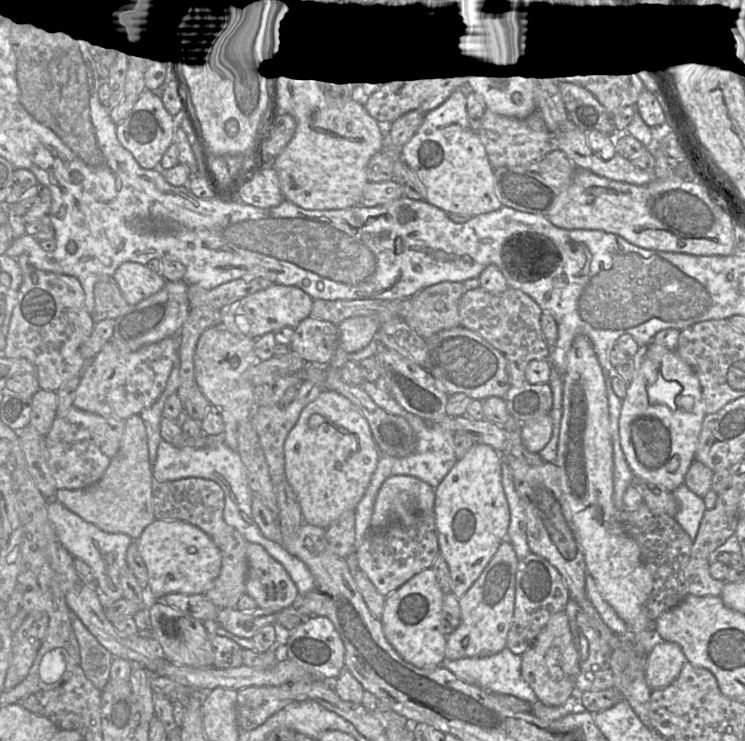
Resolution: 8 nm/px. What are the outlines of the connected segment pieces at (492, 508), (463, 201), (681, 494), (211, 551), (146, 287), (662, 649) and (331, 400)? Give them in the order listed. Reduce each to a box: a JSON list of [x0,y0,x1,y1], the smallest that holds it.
[[434,444,510,599],[400,91,502,217],[673,483,707,540],[134,520,221,603],[112,263,166,305],[645,640,687,690],[284,389,380,529]]

